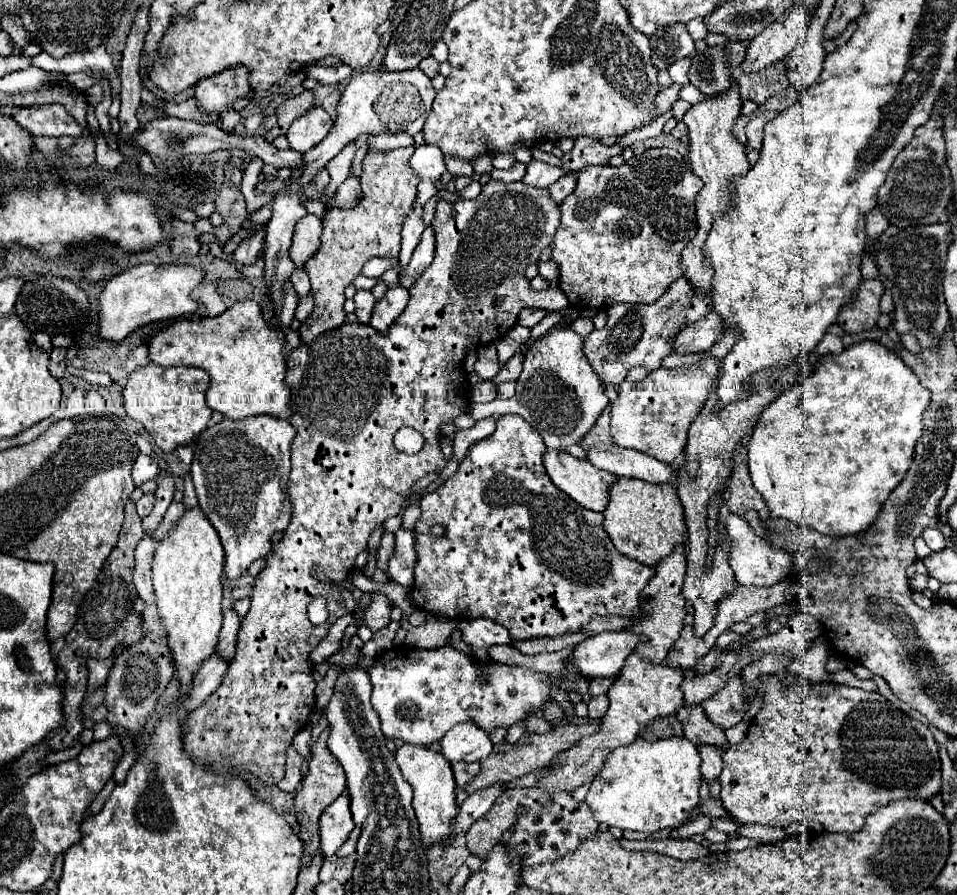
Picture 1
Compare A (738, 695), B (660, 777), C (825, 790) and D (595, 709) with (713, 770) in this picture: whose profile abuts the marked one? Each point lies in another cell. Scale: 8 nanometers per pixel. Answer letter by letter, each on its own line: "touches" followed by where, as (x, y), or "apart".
A: apart
B: touches (701, 761)
C: touches (722, 764)
D: apart

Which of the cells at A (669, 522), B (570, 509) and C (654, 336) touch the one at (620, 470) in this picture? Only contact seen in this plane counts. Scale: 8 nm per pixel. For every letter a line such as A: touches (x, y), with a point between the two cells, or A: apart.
A: touches (645, 480)
B: apart
C: apart

